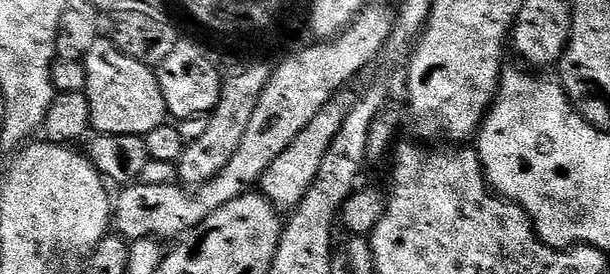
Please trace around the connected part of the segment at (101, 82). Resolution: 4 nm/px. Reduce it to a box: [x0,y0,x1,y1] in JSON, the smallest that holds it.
[84,38,167,138]

